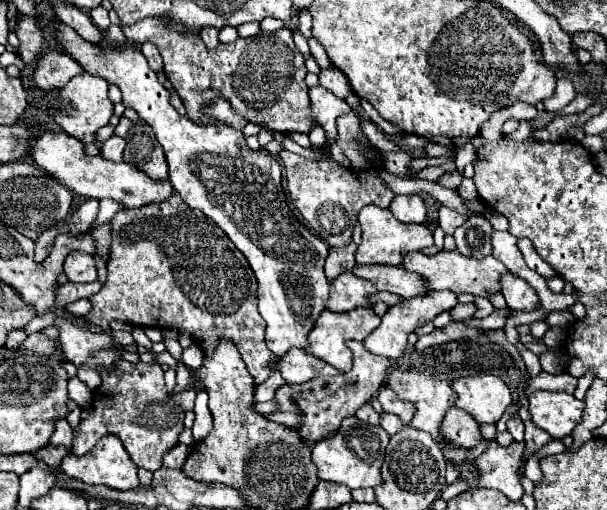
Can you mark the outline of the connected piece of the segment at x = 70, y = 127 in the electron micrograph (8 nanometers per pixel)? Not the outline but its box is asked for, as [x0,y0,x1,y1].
[43,72,113,144]

